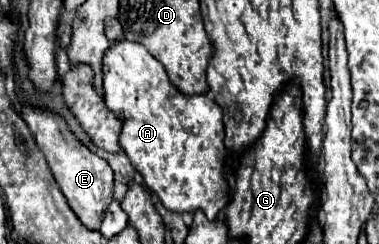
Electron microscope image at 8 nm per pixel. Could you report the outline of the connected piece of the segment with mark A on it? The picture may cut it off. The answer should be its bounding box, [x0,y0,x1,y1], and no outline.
[103,39,229,221]

